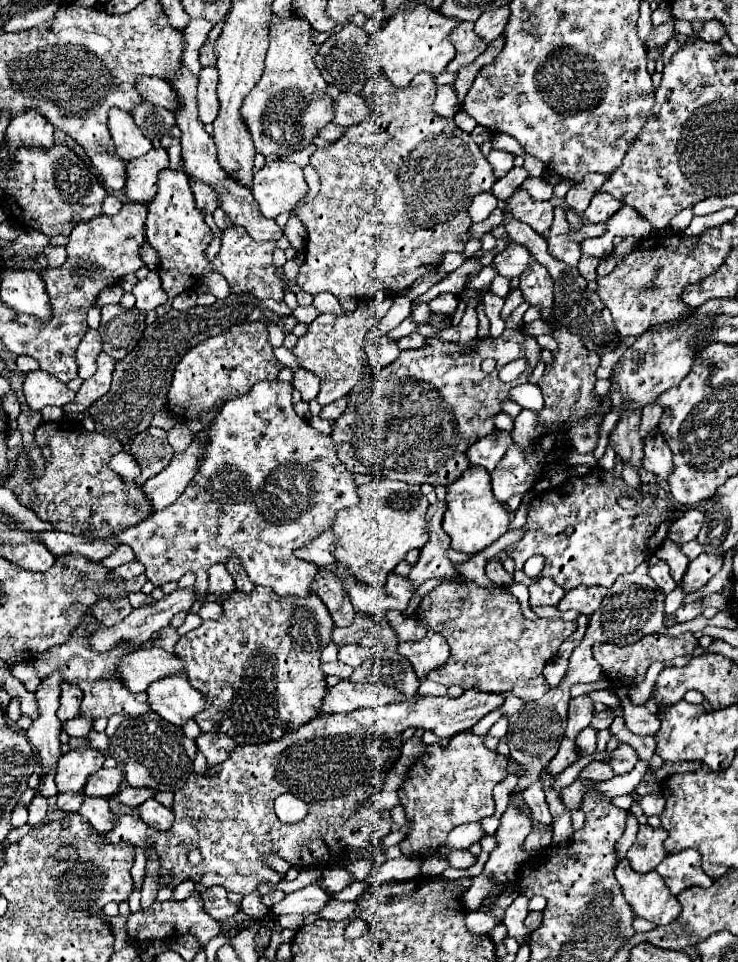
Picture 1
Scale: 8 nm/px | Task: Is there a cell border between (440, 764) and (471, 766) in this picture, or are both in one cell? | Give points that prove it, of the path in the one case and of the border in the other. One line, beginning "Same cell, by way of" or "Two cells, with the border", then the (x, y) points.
Same cell, by way of (461, 766)

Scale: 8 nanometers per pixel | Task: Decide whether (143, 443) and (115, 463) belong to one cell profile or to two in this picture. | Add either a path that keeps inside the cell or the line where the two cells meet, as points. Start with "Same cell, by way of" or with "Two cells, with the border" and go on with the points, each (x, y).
Two cells, with the border (128, 450), (141, 470), (135, 483)

